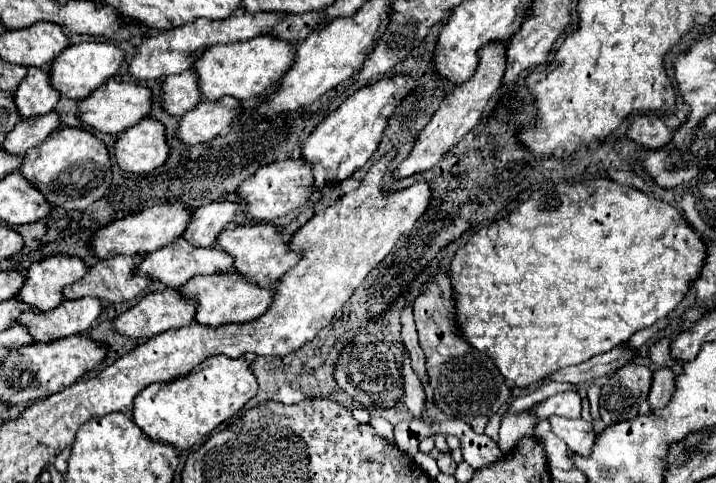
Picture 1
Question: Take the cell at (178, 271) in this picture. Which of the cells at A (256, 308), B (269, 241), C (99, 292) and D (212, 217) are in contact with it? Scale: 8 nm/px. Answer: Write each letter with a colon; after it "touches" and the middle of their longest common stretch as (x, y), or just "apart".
A: touches (204, 275)
B: touches (226, 253)
C: touches (141, 275)
D: touches (196, 246)

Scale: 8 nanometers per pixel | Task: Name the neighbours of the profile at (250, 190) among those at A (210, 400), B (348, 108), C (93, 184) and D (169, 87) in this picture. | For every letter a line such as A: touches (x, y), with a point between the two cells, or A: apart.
A: apart
B: touches (311, 172)
C: apart
D: apart

